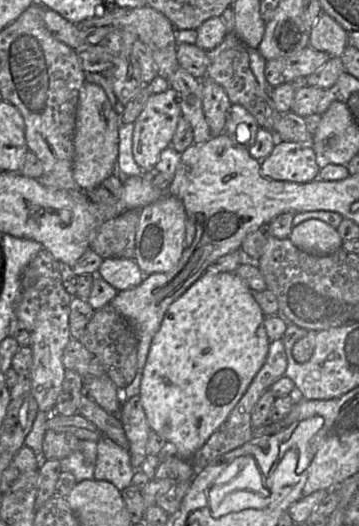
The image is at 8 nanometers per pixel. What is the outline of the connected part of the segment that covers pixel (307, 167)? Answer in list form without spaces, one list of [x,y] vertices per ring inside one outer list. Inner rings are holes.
[[[277,139],[270,154],[260,160],[260,172],[274,180],[309,182],[318,176],[318,157],[310,143]]]

